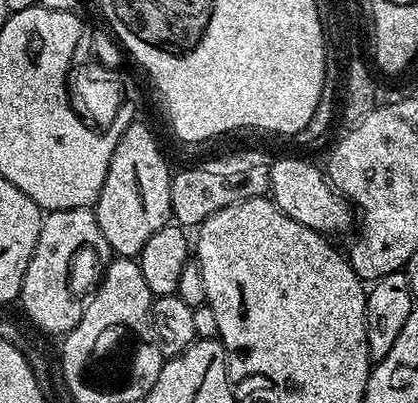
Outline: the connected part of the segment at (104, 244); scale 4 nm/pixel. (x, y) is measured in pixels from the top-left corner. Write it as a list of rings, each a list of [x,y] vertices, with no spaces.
[[[94,209],[50,211],[43,219],[37,244],[33,248],[33,256],[23,277],[21,303],[23,302],[23,310],[27,313],[28,320],[47,334],[59,334],[58,336],[70,334],[71,329],[81,320],[83,307],[102,279],[103,271],[107,269],[107,264],[112,258],[113,251],[97,224]]]

